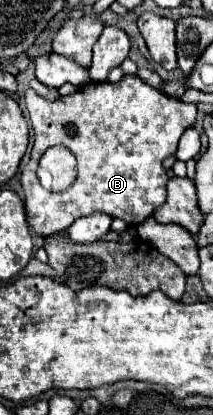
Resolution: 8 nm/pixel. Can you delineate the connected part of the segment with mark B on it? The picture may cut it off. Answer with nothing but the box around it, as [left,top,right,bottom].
[20,75,196,237]

